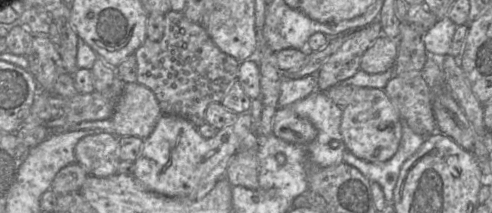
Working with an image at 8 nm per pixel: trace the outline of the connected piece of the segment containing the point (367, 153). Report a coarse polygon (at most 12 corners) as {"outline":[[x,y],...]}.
{"outline":[[357,87],[340,133],[357,158],[385,162],[401,118],[384,90]]}

